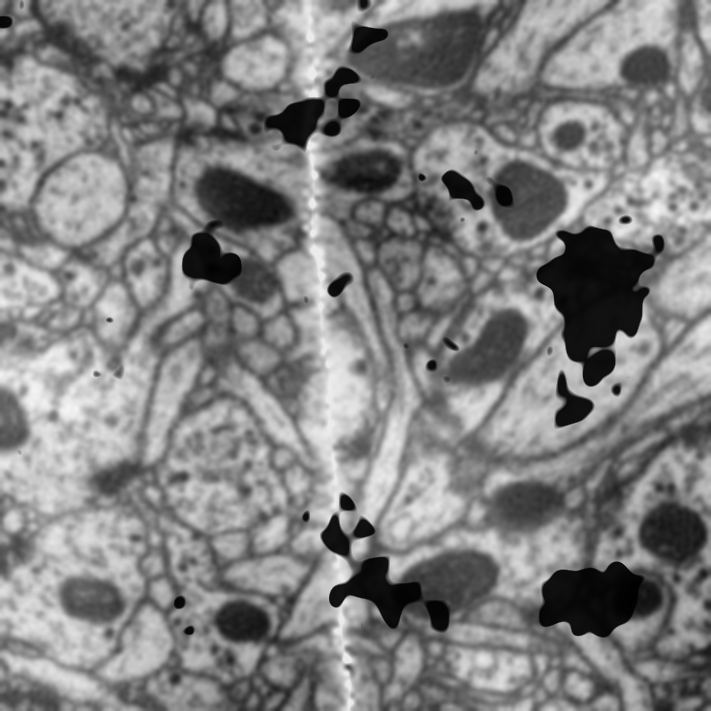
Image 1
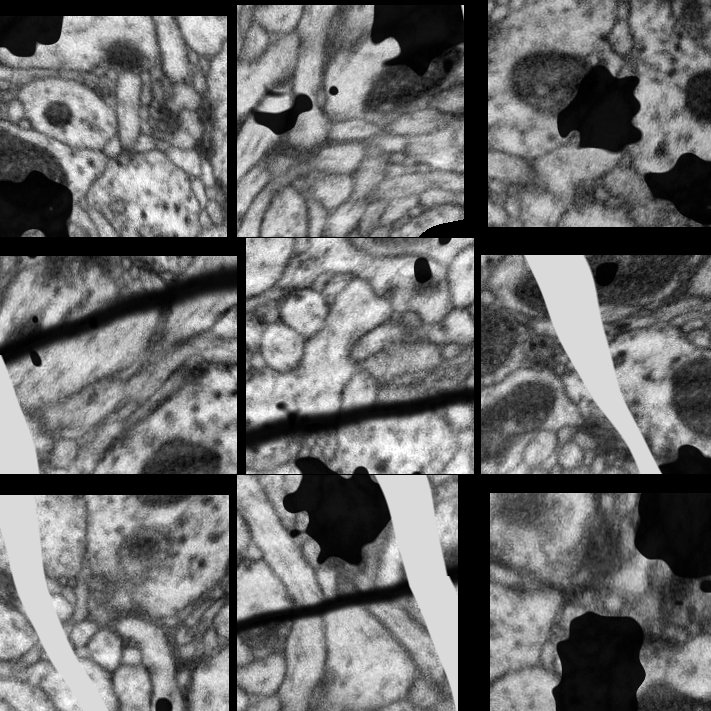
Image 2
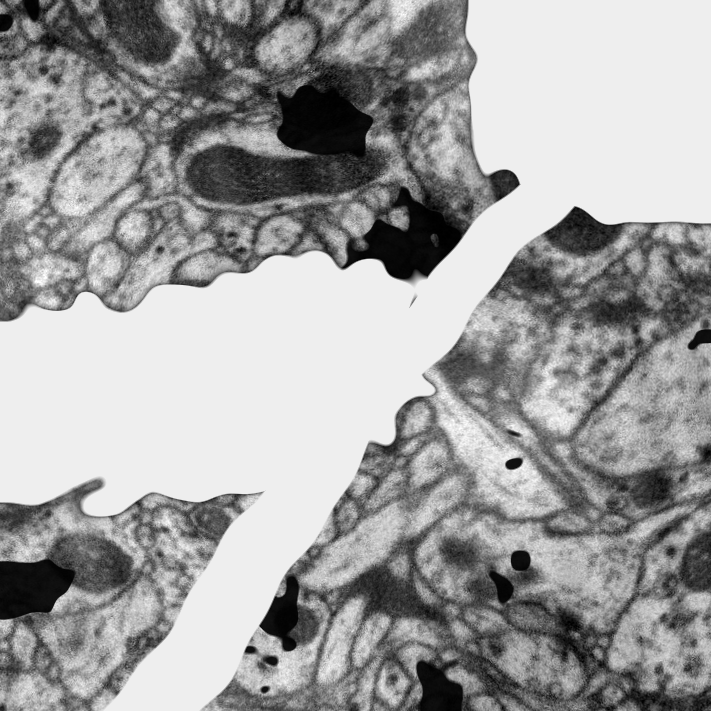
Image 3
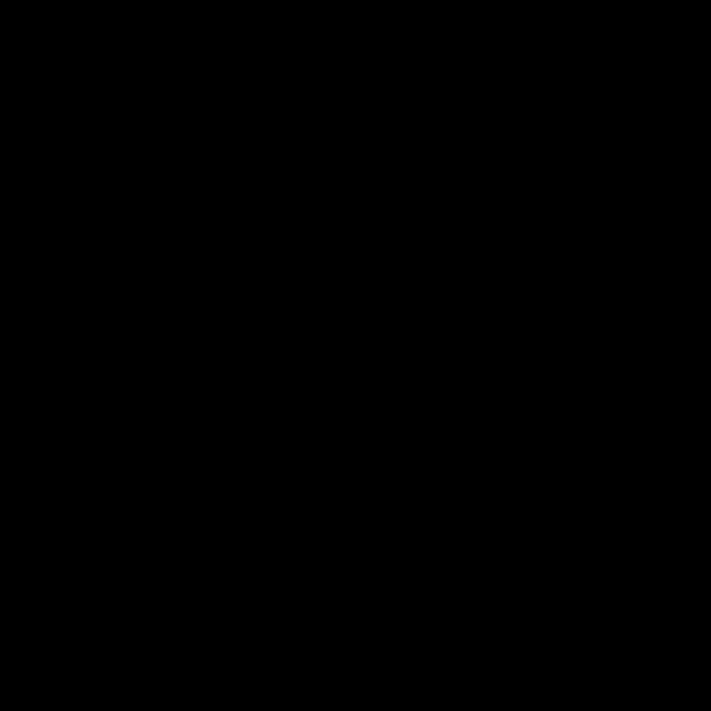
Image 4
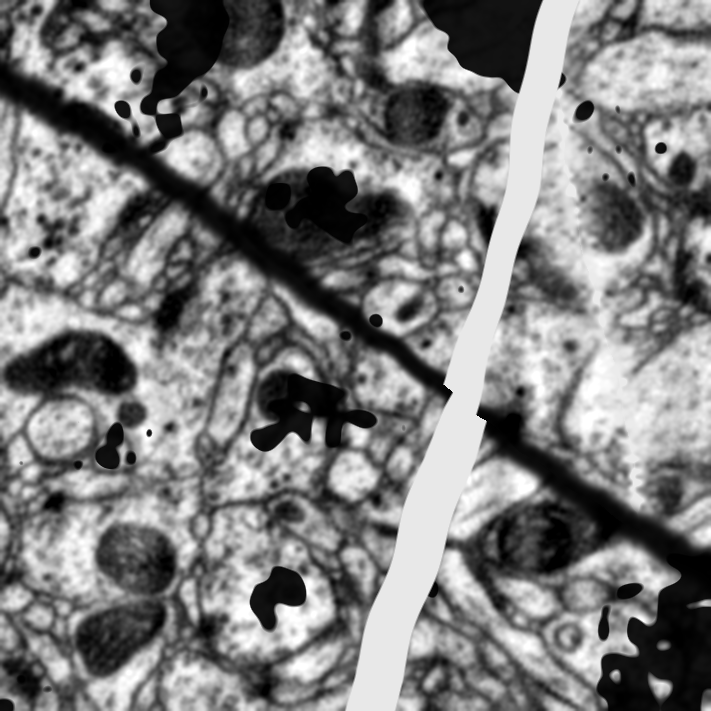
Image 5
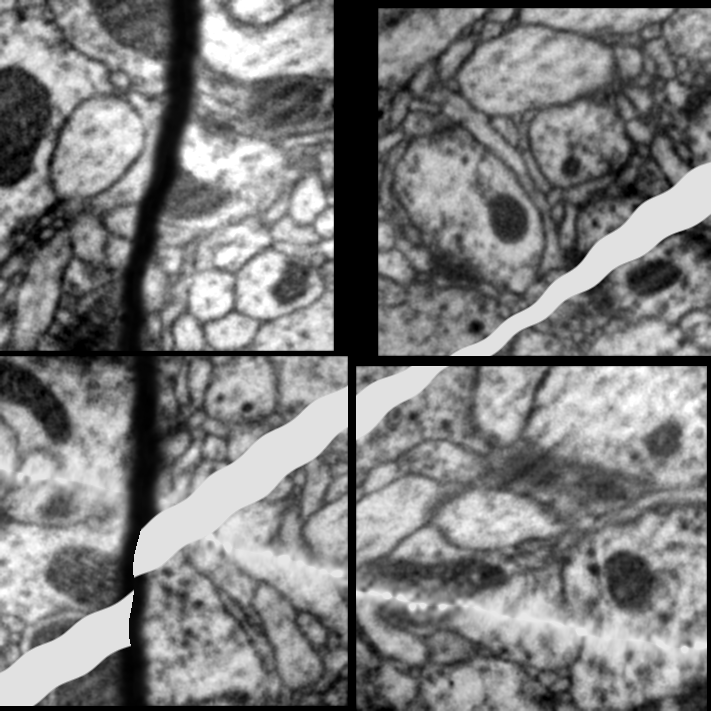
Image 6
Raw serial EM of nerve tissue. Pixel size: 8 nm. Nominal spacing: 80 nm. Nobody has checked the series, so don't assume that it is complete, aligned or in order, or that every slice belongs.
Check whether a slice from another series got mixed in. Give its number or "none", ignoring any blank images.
none

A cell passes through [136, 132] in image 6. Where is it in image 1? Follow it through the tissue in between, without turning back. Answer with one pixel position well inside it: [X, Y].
[86, 197]

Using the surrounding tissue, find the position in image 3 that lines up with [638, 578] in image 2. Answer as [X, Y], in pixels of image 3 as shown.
[220, 91]

